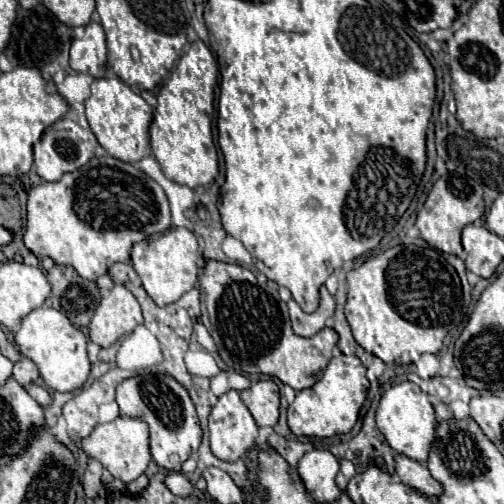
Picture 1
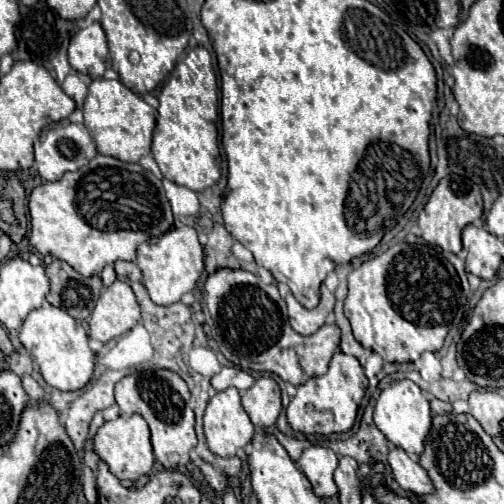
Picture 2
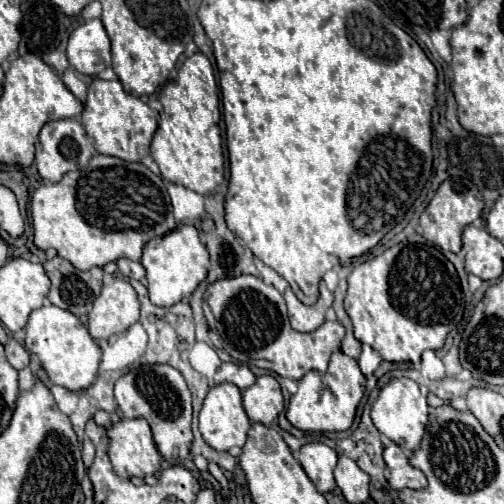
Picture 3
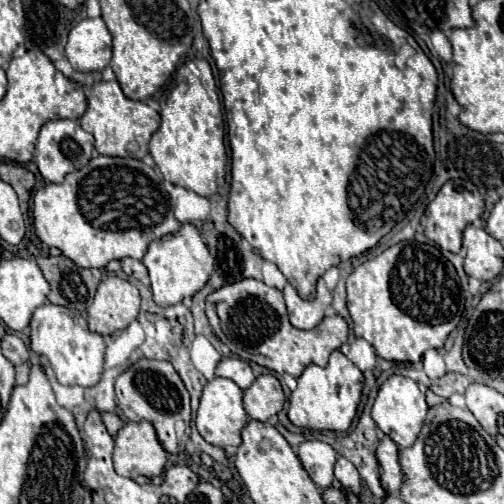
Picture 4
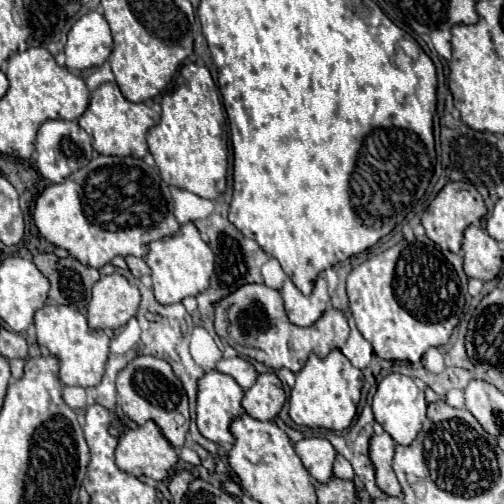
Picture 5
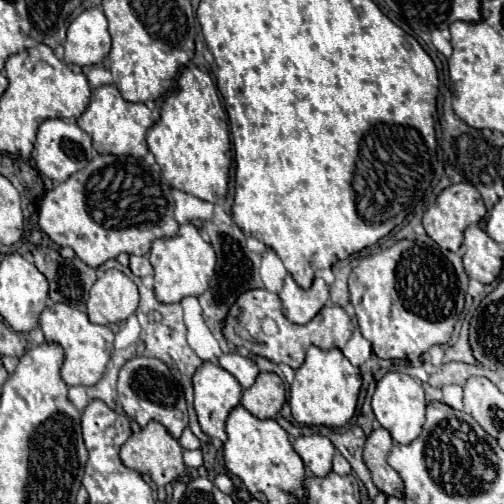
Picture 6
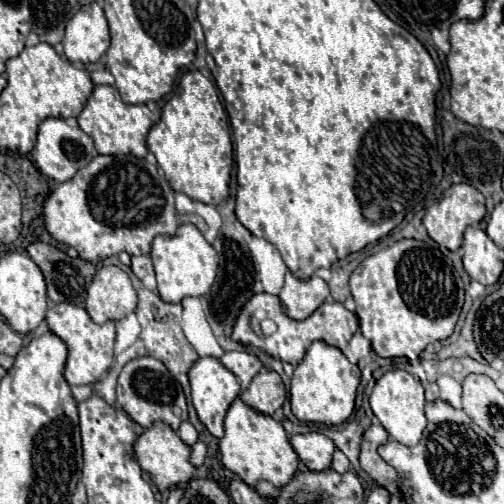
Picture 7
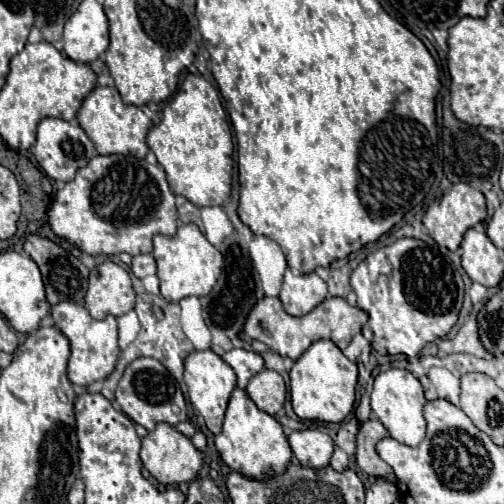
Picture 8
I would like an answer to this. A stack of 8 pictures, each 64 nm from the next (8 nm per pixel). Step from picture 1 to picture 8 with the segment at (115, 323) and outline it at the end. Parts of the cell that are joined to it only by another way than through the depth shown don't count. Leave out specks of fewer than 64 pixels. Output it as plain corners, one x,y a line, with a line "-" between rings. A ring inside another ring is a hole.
112,260
98,264
90,272
90,284
84,302
90,316
96,320
104,318
106,314
126,314
134,308
134,290
130,274

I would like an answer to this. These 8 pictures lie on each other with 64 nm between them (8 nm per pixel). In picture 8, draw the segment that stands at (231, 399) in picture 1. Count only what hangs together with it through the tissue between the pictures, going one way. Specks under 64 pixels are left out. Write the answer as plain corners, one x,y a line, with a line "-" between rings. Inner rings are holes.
192,350
184,360
184,382
188,386
188,396
190,396
192,406
204,418
208,430
212,434
218,434
222,428
222,420
224,420
230,394
236,388
236,374
232,372
232,368
228,368
228,364
224,364
224,360
216,352

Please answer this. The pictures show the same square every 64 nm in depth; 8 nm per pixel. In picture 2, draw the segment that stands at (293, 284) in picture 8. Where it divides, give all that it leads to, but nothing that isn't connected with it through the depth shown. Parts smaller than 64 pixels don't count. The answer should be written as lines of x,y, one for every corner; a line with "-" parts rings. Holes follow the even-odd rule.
322,286
322,296
320,296
320,304
312,310
304,308
292,294
286,296
286,304
288,304
288,316
290,316
290,324
298,334
314,334
324,322
326,322
326,314
334,308
334,294

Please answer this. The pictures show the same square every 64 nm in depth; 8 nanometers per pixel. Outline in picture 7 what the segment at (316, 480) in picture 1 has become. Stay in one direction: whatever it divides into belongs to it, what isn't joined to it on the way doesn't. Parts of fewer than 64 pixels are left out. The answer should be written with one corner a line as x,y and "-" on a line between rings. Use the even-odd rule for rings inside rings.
308,432
308,434
296,434
290,438
292,448
296,450
300,462
314,472
330,468
332,454
336,450
334,442
320,434
320,432

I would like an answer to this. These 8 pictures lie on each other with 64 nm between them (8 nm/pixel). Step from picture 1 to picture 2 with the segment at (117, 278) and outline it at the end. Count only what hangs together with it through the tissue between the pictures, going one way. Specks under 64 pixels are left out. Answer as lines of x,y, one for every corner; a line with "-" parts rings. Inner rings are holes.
118,260
114,266
116,266
116,274
120,278
126,278
126,280
140,280
142,278
142,272
140,272
140,268
134,262

